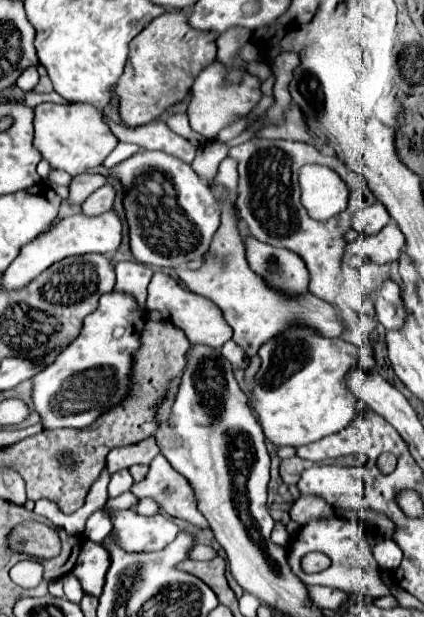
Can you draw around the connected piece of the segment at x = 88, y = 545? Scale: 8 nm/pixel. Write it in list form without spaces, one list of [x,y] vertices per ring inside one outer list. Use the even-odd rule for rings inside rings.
[[[85,541],[73,567],[73,575],[79,579],[85,593],[99,597],[105,585],[105,571],[109,571],[109,551],[101,543]]]

